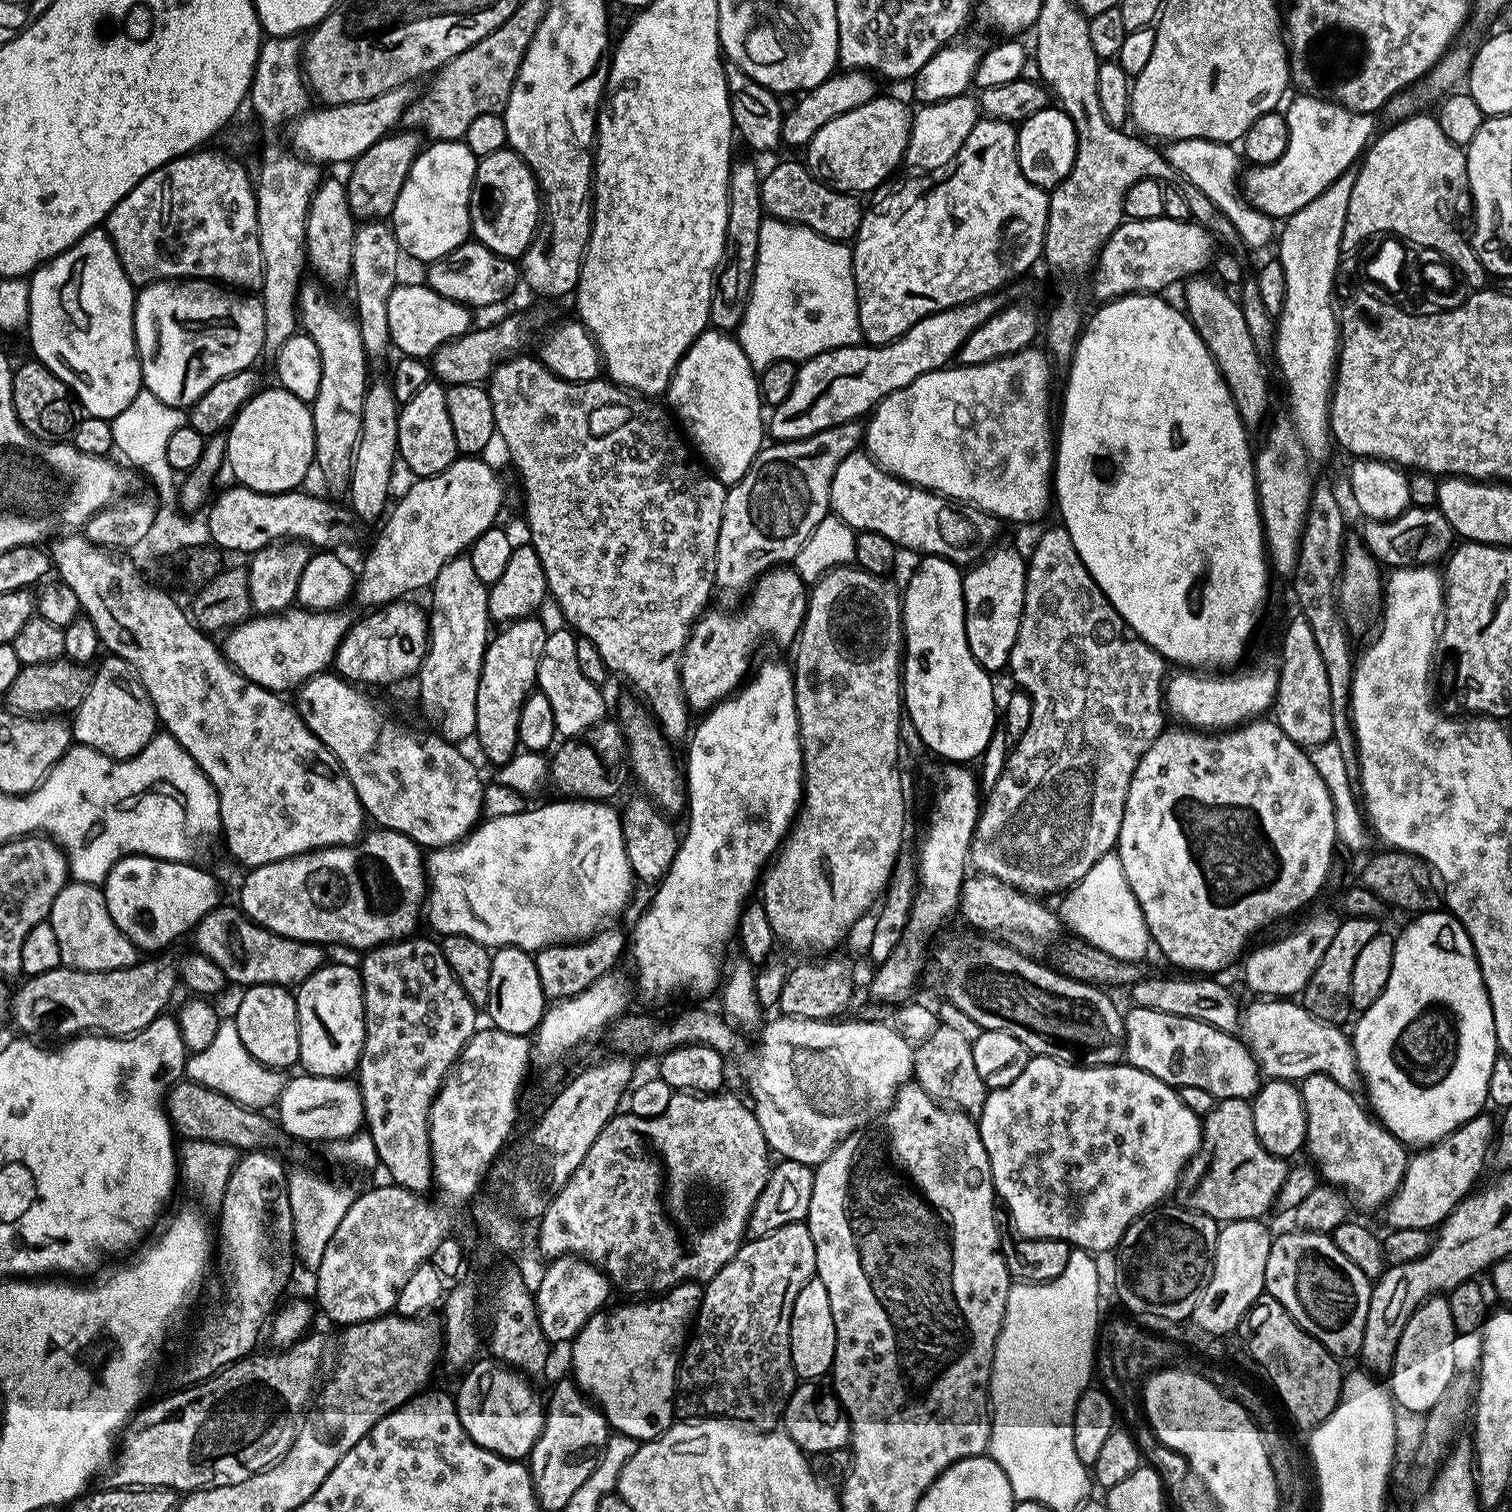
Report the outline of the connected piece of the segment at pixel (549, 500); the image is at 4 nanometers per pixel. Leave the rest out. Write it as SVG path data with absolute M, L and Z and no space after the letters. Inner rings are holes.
M517 354L507 360L501 360L496 365L486 381L486 387L490 394L490 402L494 406L494 422L499 439L504 439L504 444L508 447L508 456L520 475L521 486L524 487L524 516L528 519L529 536L527 539L542 562L551 599L556 599L561 614L569 620L567 623L583 639L594 642L602 662L606 662L609 673L616 675L617 672L637 692L635 695L651 712L665 737L672 742L680 739L683 741L690 732L690 709L680 681L680 659L684 657L684 647L688 635L692 632L692 625L709 607L708 599L711 598L712 592L714 593L718 530L722 526L722 510L726 502L725 484L716 479L715 475L693 455L685 437L678 431L673 417L663 407L660 409L655 399L633 394L607 379L601 378L581 384L570 382L555 376L539 358L532 357L531 360L528 354ZM568 416L584 416L576 424L577 441L568 440Z

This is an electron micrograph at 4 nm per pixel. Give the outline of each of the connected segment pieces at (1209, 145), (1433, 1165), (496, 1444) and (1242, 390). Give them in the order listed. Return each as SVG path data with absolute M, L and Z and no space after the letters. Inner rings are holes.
M1190 138L1169 143L1163 149L1163 154L1170 166L1174 166L1174 170L1178 170L1178 174L1182 174L1189 185L1192 183L1232 223L1233 230L1240 235L1240 240L1246 247L1264 248L1271 240L1273 243L1278 228L1272 217L1253 208L1242 198L1242 160L1237 149L1235 152L1232 148L1235 147L1228 142Z
M1481 1114L1468 1120L1461 1128L1455 1128L1438 1143L1421 1147L1417 1151L1420 1153L1417 1156L1415 1153L1409 1159L1398 1190L1382 1209L1387 1227L1432 1230L1443 1224L1444 1219L1464 1201L1465 1196L1477 1187L1476 1179L1483 1174L1484 1163L1489 1163L1497 1129L1488 1114Z
M472 1366L463 1373L464 1381L454 1397L456 1413L475 1444L508 1460L523 1461L542 1434L546 1408L521 1373L507 1366L495 1367L479 1372Z
M1197 274L1183 281L1182 308L1196 333L1202 338L1206 350L1210 350L1230 390L1240 421L1249 429L1256 428L1263 422L1264 415L1268 412L1268 380L1264 377L1266 364L1254 350L1253 339L1250 338L1249 327L1246 326L1239 299L1233 293L1231 296L1228 293L1231 291L1223 283L1215 279L1207 280L1206 277L1207 275Z

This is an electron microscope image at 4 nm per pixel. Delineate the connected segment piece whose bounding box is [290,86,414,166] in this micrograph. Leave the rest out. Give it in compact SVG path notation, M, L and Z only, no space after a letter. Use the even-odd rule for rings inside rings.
M411 87L395 88L386 94L378 94L369 100L353 104L334 104L309 110L291 125L291 151L297 156L311 160L317 166L344 164L357 160L374 142L389 135L403 121L404 112L414 99Z

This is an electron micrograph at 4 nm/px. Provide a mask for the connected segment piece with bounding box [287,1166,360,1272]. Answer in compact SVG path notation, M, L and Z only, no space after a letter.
M298 1166L291 1167L288 1171L287 1192L290 1198L290 1212L292 1220L292 1242L296 1246L295 1255L297 1259L308 1268L308 1271L315 1272L321 1264L322 1255L324 1255L326 1246L329 1245L330 1238L334 1236L334 1232L342 1222L343 1215L354 1204L360 1193L360 1188L352 1182L334 1182L322 1176L318 1176L314 1171Z

